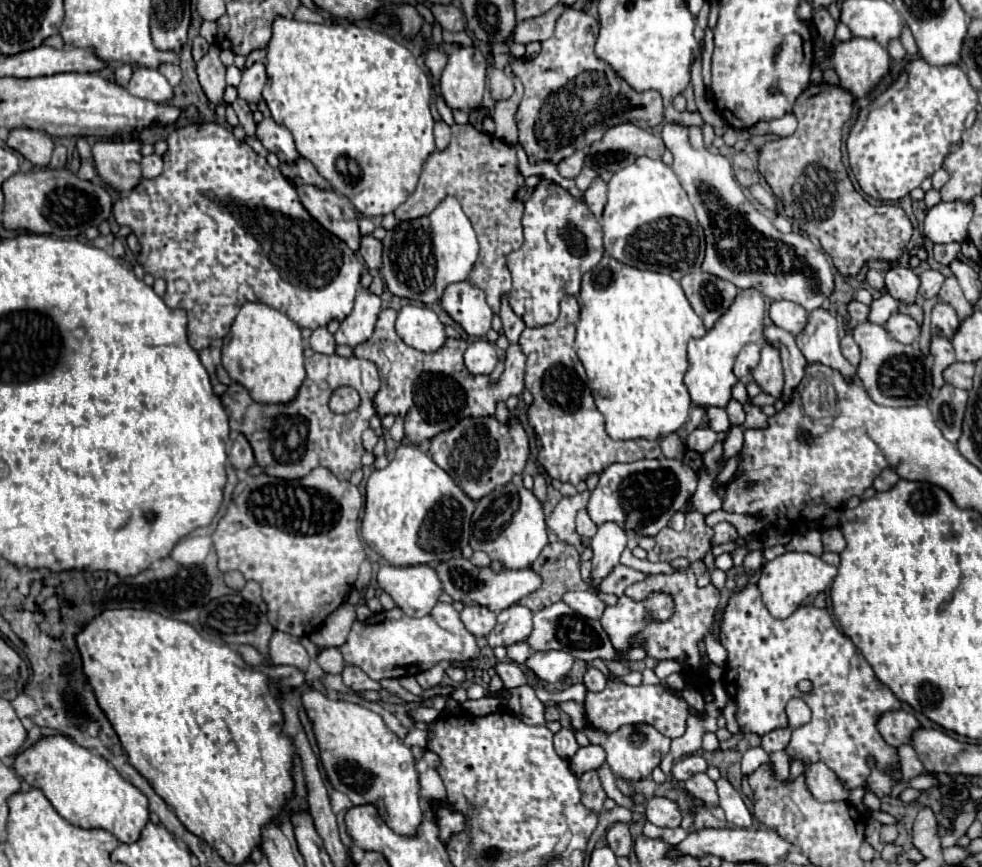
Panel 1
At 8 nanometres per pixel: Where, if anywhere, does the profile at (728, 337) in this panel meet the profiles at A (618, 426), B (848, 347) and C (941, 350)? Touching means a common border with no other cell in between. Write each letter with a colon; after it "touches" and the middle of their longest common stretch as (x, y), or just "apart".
A: touches (688, 366)
B: apart
C: apart

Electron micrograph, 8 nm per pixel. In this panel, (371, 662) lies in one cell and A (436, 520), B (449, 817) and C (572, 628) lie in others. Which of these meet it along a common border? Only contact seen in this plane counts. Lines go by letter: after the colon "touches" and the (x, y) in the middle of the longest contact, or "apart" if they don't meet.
A: apart
B: apart
C: apart

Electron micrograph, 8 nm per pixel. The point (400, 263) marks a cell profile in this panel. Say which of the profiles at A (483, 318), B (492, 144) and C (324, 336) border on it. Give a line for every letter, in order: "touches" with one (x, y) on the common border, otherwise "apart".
A: touches (447, 286)
B: touches (468, 220)
C: apart

